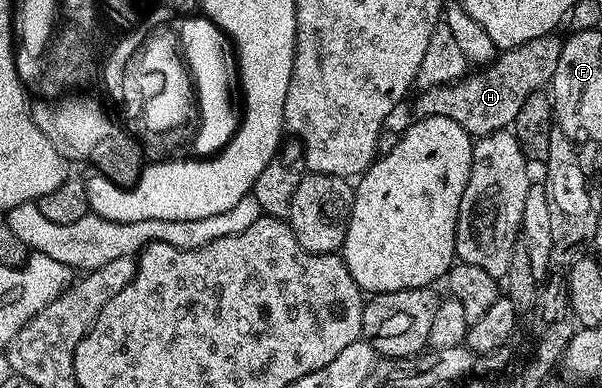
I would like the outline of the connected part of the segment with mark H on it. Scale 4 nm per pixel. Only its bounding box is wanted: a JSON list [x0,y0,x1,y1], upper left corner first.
[410,33,563,139]

